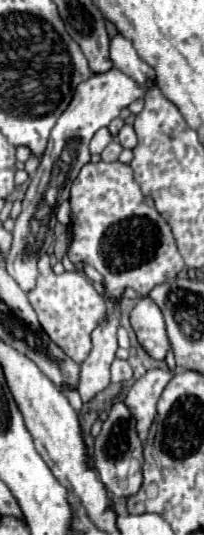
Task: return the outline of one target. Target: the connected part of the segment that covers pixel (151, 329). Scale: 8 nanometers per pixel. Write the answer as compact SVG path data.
M150 297L140 299L130 313L130 323L138 337L138 343L146 349L146 353L162 361L170 349L170 343L166 337L164 317L158 305Z

